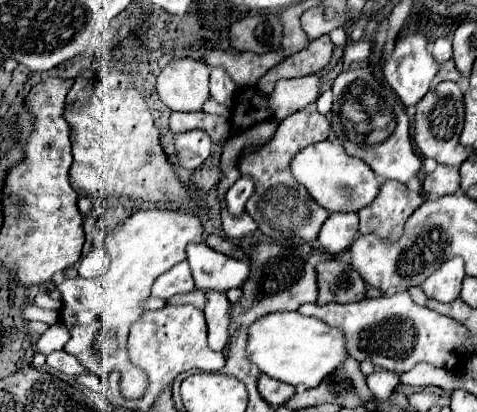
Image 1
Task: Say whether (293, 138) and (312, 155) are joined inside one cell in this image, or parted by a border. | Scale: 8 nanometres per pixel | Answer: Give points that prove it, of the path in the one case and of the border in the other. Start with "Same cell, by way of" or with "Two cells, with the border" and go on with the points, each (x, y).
Two cells, with the border (311, 195), (307, 192), (305, 185), (301, 184), (296, 179), (296, 176), (293, 176), (290, 169), (291, 162), (307, 146), (332, 138)

